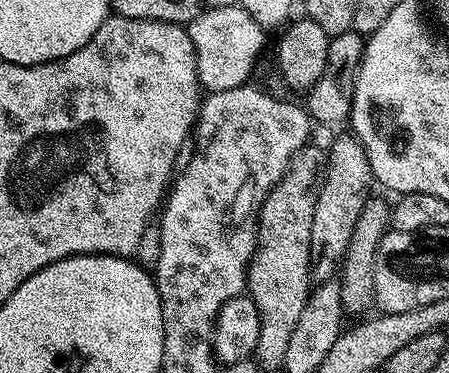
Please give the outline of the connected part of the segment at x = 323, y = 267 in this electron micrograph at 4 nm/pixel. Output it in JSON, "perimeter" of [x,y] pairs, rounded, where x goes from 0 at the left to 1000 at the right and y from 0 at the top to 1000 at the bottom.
{"perimeter":[[[766,354],[728,402],[728,458],[706,525],[706,558],[697,558],[697,633],[693,635],[693,753],[708,761],[733,756],[748,743],[795,579],[813,558],[817,534],[829,517],[831,480],[813,397],[780,357]]]}

